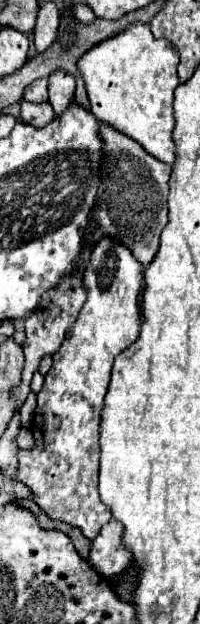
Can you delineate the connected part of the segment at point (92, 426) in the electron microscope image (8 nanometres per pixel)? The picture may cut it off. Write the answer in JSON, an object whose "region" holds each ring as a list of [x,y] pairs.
{"region":[[[104,236],[92,250],[92,258],[84,272],[86,302],[72,326],[72,332],[62,342],[60,350],[54,354],[50,372],[44,376],[44,386],[38,392],[38,408],[34,416],[34,438],[36,446],[32,450],[18,452],[18,480],[24,482],[34,492],[34,502],[50,516],[72,526],[78,526],[82,534],[94,540],[104,524],[110,522],[110,508],[100,502],[98,496],[98,458],[100,458],[100,420],[104,408],[104,396],[110,384],[110,372],[116,354],[120,354],[140,332],[140,304],[138,294],[142,288],[144,266],[136,260],[130,248]]]}

